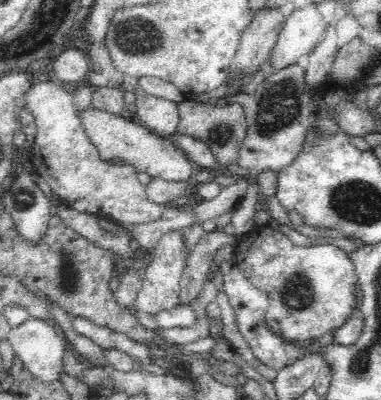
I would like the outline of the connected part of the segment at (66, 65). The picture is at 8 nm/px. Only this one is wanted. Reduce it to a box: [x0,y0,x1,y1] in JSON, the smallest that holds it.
[54,48,91,87]

